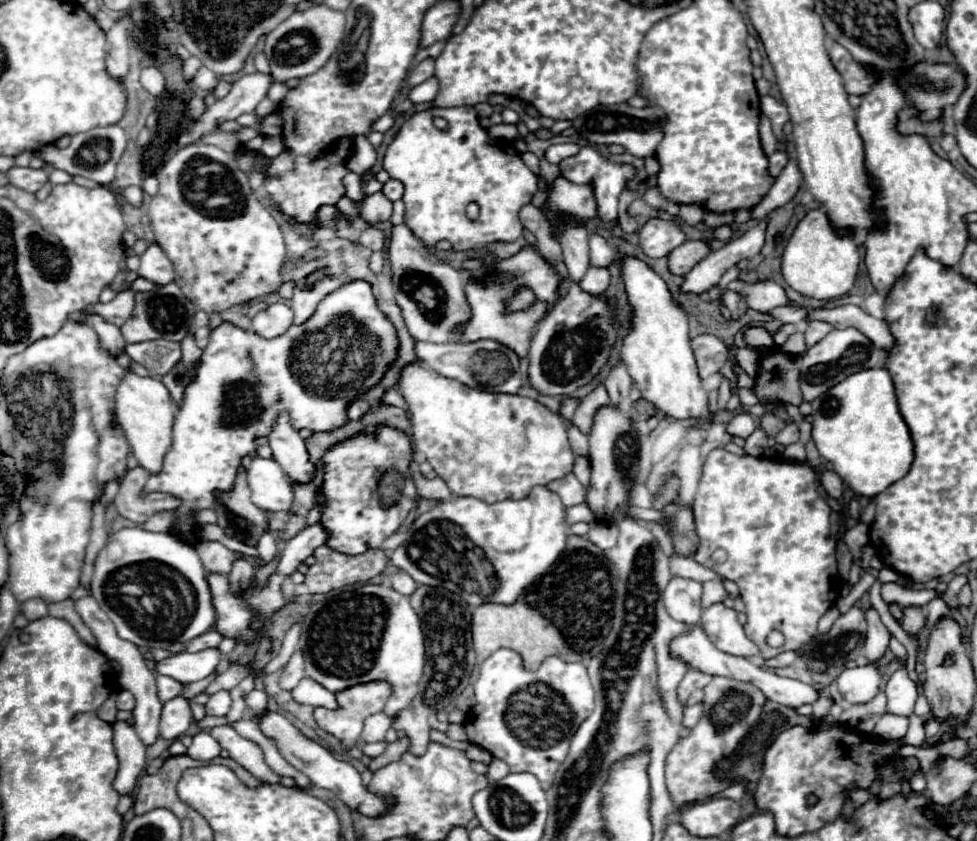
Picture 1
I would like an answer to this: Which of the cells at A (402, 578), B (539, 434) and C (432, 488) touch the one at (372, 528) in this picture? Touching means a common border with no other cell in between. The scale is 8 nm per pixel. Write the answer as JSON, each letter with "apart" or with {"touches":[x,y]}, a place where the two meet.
{"A":"apart","B":{"touches":[412,446]},"C":{"touches":[414,483]}}

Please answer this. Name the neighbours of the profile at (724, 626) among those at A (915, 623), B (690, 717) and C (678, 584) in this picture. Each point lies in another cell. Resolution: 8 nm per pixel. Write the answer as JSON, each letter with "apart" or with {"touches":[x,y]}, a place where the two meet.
{"A":"apart","B":"apart","C":{"touches":[700,617]}}

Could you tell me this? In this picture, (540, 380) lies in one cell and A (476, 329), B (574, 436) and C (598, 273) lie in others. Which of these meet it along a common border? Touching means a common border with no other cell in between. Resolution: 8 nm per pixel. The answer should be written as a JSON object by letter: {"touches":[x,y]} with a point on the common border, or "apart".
{"A":{"touches":[536,327]},"B":"apart","C":{"touches":[588,293]}}

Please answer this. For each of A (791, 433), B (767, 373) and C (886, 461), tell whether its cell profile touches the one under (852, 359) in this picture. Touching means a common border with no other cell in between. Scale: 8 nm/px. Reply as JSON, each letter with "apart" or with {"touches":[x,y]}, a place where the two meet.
{"A":"apart","B":{"touches":[798,380]},"C":{"touches":[845,378]}}

